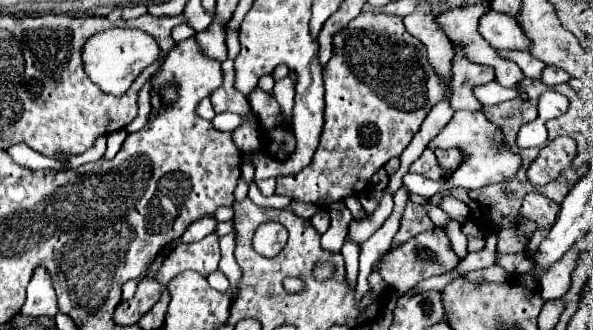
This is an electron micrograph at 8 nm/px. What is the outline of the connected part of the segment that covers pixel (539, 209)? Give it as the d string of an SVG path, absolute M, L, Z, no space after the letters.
M530 193L524 197L520 211L522 211L522 217L536 219L537 227L549 230L554 225L554 219L556 219L556 213L560 211L560 205L538 195L538 193Z

